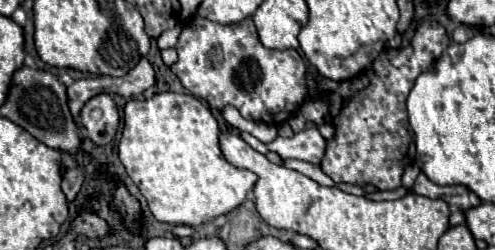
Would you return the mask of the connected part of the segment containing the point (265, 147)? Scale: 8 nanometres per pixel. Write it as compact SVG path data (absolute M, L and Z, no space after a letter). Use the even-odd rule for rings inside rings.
M307 122L307 128L291 138L277 136L273 142L267 142L267 144L247 132L241 132L241 138L257 152L261 152L261 154L277 152L283 160L299 158L299 160L305 160L311 164L319 164L321 156L325 152L325 138L319 134L319 130L313 122Z

